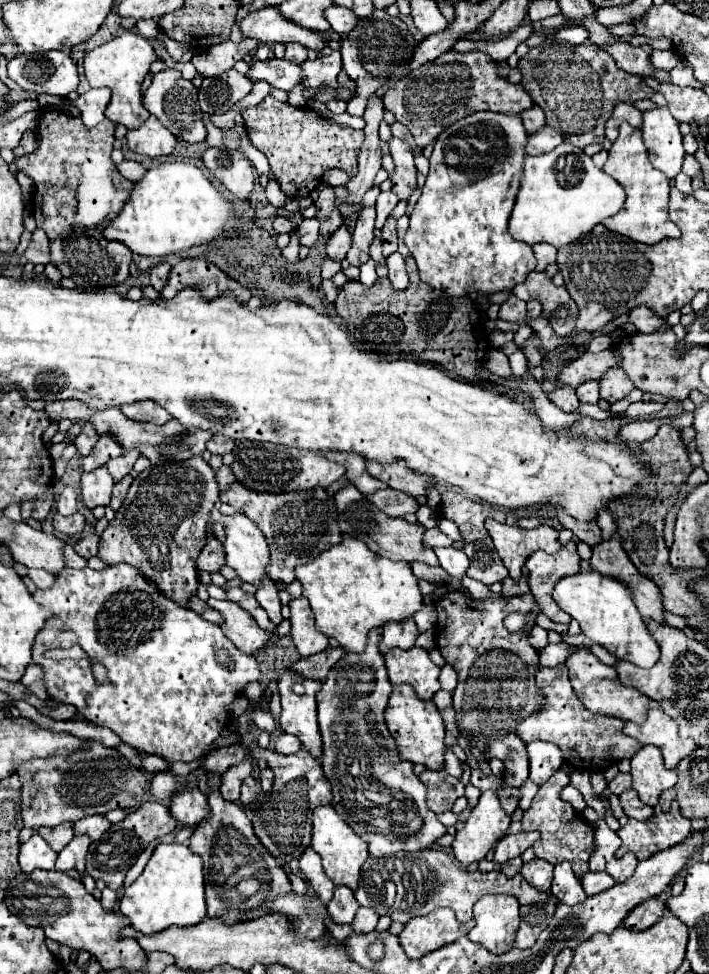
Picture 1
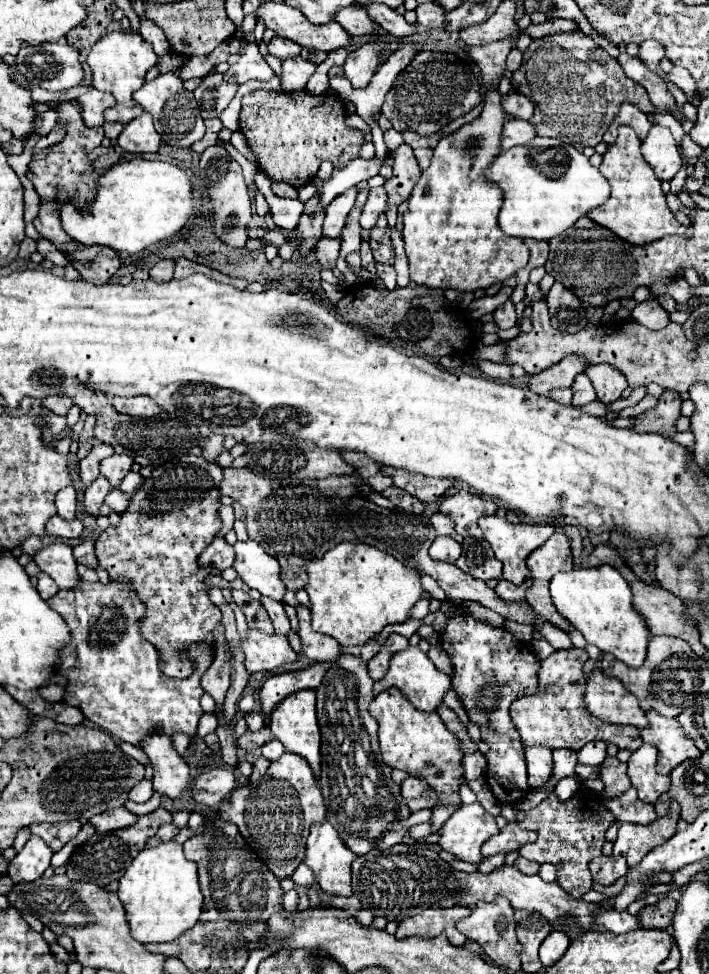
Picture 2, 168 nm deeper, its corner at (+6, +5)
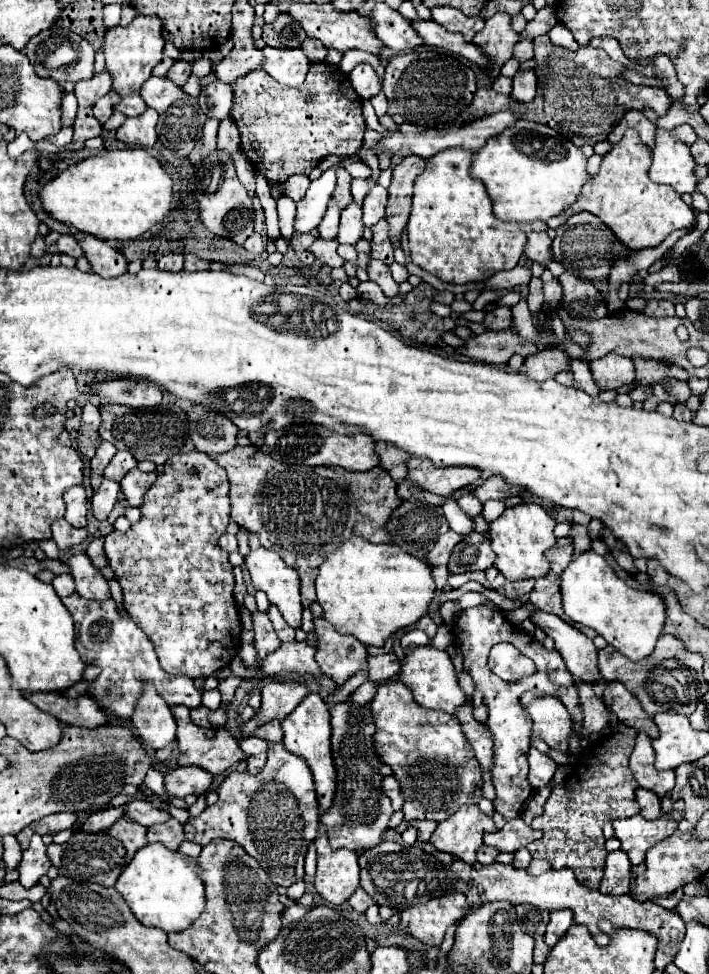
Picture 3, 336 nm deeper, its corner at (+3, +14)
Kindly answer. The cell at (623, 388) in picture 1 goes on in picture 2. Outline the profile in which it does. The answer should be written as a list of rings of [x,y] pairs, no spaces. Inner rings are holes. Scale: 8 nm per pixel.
[[[598,364],[598,366],[588,366],[584,370],[584,374],[590,378],[598,400],[604,404],[610,404],[614,400],[620,398],[620,394],[624,392],[624,388],[628,388],[628,382],[624,378],[624,374],[616,368],[612,368],[610,364]]]

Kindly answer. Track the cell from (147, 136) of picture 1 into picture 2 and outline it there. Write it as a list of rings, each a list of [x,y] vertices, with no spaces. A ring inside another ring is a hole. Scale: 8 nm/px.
[[[144,112],[140,118],[128,122],[118,136],[118,144],[126,152],[156,152],[160,146],[160,134],[154,130],[152,116]]]

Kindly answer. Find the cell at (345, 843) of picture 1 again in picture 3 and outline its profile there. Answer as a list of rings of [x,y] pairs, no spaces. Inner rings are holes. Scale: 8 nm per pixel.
[[[327,833],[315,839],[317,847],[317,893],[333,905],[345,903],[359,887],[359,863],[357,853],[351,849],[331,849]]]

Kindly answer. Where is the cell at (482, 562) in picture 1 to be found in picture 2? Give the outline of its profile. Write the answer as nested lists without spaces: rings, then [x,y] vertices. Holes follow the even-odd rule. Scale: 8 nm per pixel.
[[[466,536],[462,542],[462,556],[456,560],[456,566],[478,580],[502,578],[502,562],[496,560],[492,548],[486,540],[476,540]]]

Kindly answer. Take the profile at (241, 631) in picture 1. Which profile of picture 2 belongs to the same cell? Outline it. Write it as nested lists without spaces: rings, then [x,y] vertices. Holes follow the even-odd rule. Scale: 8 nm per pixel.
[[[248,630],[248,640],[242,642],[242,650],[246,654],[244,664],[248,672],[270,672],[296,660],[296,652],[292,650],[288,638],[276,634],[268,636],[260,630]]]

